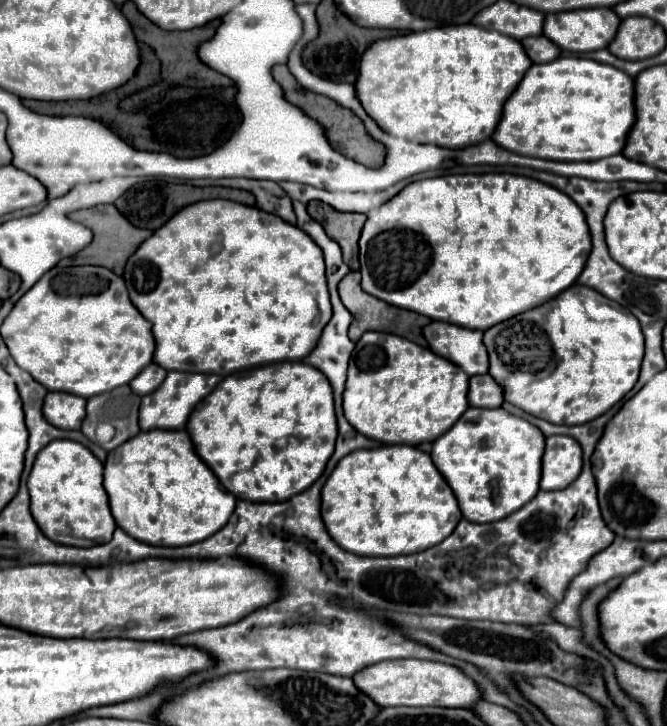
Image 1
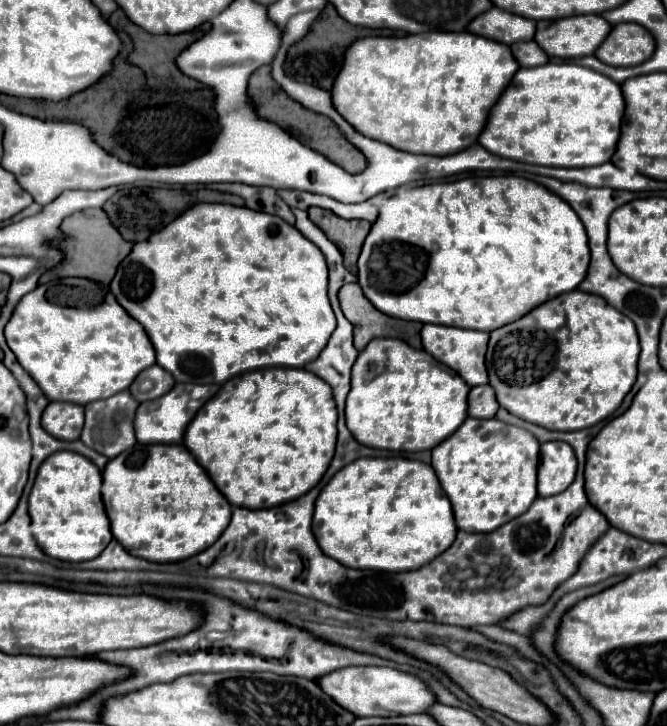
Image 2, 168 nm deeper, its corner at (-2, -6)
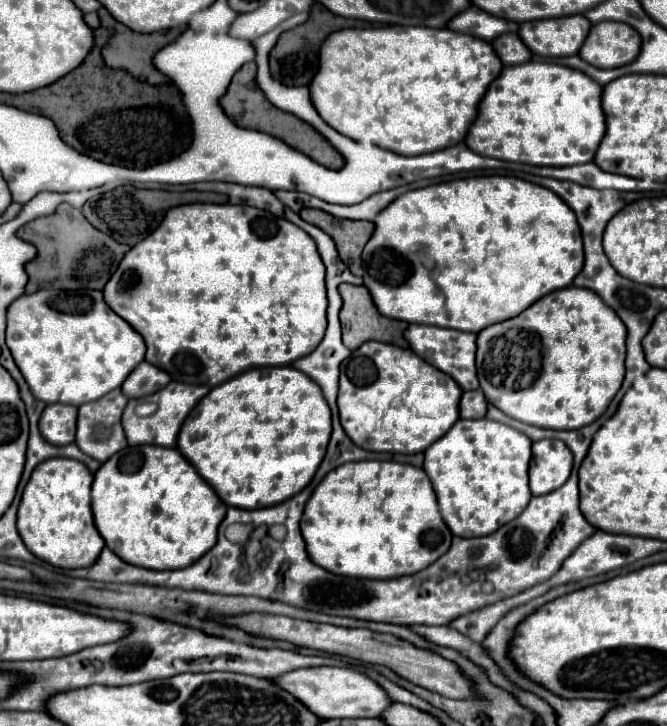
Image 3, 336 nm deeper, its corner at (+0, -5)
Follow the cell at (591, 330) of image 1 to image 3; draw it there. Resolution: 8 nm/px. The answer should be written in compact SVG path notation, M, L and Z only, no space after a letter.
M577 287L553 291L517 317L477 333L475 363L481 391L491 405L527 425L543 429L581 429L605 413L621 387L625 375L625 335L627 329L623 321L597 293Z

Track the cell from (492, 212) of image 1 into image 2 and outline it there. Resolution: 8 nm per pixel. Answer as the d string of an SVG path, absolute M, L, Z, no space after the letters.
M489 176L427 184L391 196L365 238L357 276L365 298L387 316L493 332L549 298L577 288L587 266L585 228L563 198L527 178Z

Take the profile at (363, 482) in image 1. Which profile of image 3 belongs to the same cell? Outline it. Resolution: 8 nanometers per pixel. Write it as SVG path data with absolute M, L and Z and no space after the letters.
M353 461L329 471L305 503L301 533L315 565L335 575L363 579L395 579L419 573L445 555L453 539L439 515L437 497L425 471L395 461Z

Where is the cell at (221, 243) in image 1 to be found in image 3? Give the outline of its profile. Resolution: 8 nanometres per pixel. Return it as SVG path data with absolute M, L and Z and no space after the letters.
M193 203L193 205L171 207L165 213L159 227L153 233L149 233L147 239L139 241L139 245L135 245L123 257L117 271L111 275L111 279L107 281L107 285L103 289L103 299L119 317L123 317L143 337L143 341L147 345L147 353L145 353L147 363L163 369L175 381L209 385L209 387L215 387L223 381L229 381L231 377L235 377L241 371L247 371L251 367L289 365L289 363L305 357L307 353L311 353L311 349L315 349L315 345L319 345L319 341L323 339L325 327L327 327L327 319L325 319L325 311L327 311L325 269L323 269L323 261L315 249L315 241L311 237L307 237L307 233L303 233L303 229L299 229L297 225L291 225L291 221L287 221L283 217L275 217L275 215L261 211L261 209L245 207L245 205Z

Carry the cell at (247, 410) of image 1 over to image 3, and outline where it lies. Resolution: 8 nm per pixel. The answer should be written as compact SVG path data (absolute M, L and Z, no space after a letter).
M259 367L213 387L183 423L177 449L199 469L199 475L219 493L223 503L239 509L259 509L291 499L313 479L325 457L329 437L331 411L319 385L293 367Z

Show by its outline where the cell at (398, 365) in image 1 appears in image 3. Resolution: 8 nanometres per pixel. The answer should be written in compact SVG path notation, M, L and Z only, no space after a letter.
M369 341L343 361L339 377L339 419L357 447L387 453L419 453L459 419L459 385L425 363L411 349Z

